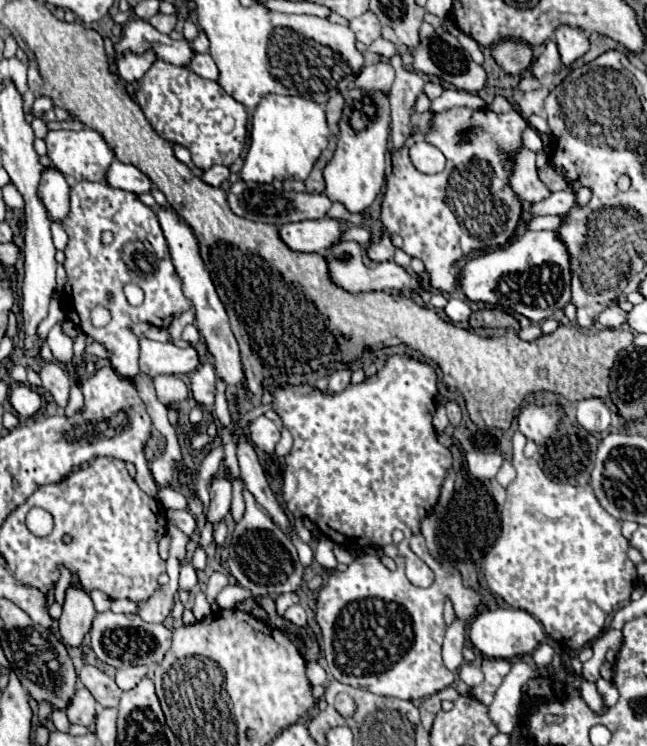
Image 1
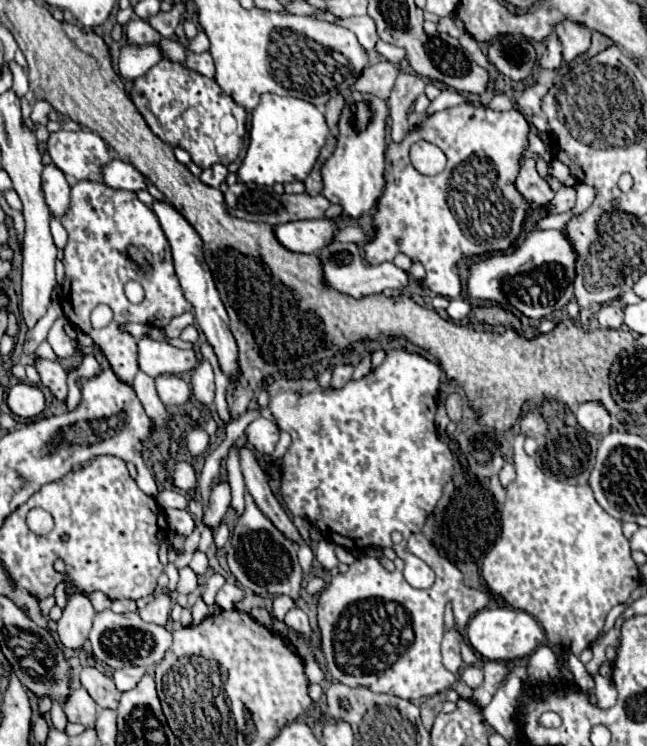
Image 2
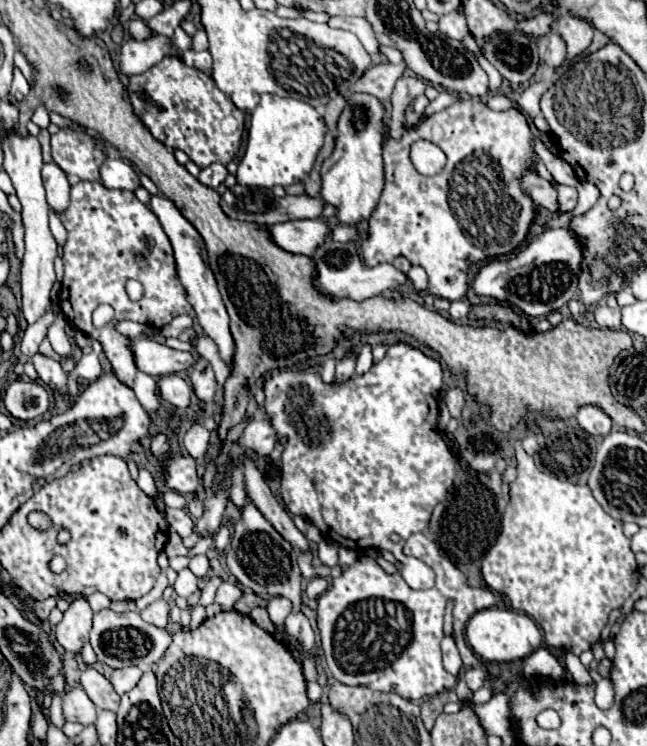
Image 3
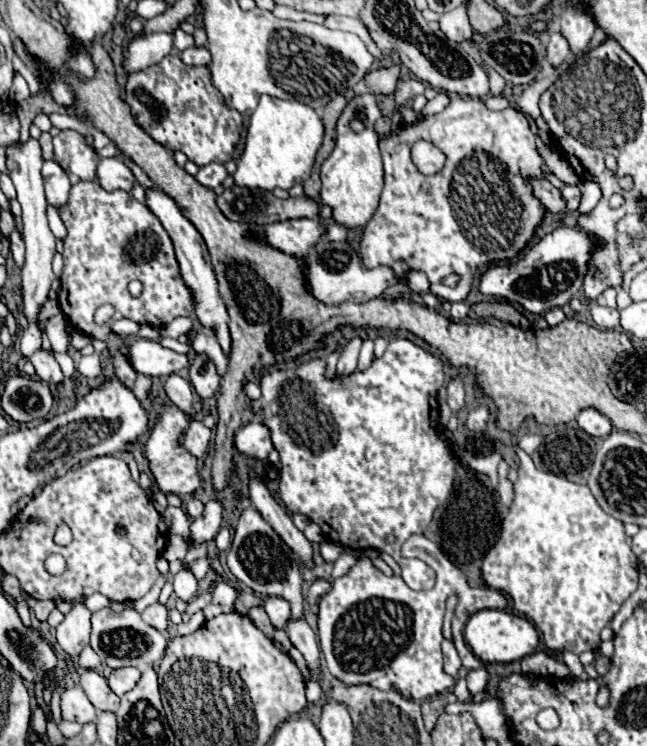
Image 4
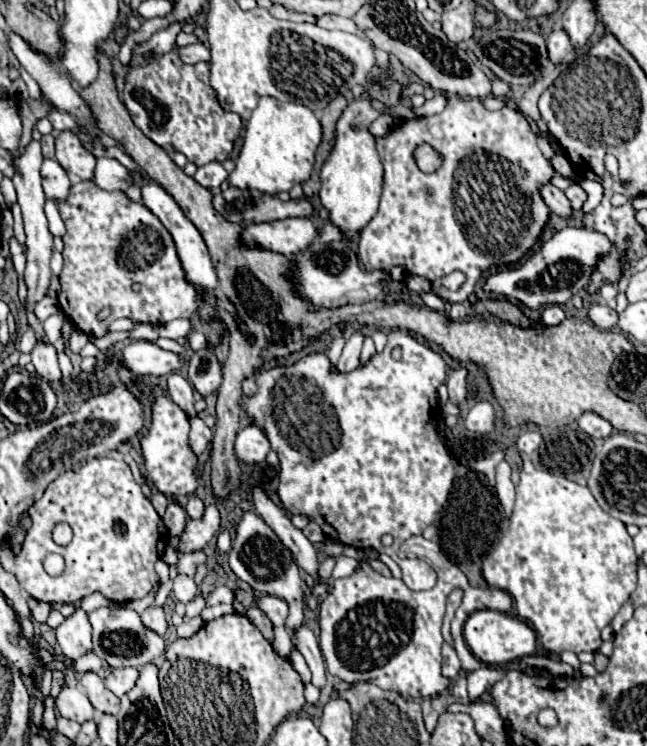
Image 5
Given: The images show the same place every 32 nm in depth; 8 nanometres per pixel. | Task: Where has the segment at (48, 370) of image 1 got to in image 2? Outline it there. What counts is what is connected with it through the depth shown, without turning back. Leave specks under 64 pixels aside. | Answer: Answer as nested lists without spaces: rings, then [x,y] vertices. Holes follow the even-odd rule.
[[[36,356],[34,358],[34,366],[36,366],[38,374],[40,374],[42,384],[46,388],[50,388],[52,394],[58,400],[66,400],[66,392],[68,392],[68,386],[66,386],[66,370],[60,366],[60,362],[46,360],[46,358]]]

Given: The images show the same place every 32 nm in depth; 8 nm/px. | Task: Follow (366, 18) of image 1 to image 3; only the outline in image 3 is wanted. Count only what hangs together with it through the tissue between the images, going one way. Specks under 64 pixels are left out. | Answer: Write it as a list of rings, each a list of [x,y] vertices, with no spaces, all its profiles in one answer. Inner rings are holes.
[[[332,16],[332,18],[328,20],[328,26],[332,26],[332,28],[342,28],[342,30],[348,30],[348,32],[354,32],[370,54],[378,54],[378,52],[380,52],[380,50],[378,50],[378,44],[376,44],[376,38],[372,36],[372,28],[370,28],[370,24],[368,24],[364,18]]]

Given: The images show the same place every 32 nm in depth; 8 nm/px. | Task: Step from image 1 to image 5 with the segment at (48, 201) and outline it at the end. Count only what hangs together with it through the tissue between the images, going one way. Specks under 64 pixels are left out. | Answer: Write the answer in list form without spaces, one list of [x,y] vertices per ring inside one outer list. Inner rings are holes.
[[[46,158],[42,162],[42,186],[44,186],[44,192],[48,198],[54,198],[56,202],[64,200],[68,196],[68,190],[70,190],[70,180],[68,180],[68,174],[64,172],[64,168],[60,168],[58,160],[50,160]]]

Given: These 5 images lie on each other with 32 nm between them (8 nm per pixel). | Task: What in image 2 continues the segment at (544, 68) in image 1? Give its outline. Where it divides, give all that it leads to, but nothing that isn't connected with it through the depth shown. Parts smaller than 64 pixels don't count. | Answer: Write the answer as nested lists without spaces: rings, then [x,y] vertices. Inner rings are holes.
[[[556,34],[548,36],[548,46],[546,46],[546,52],[540,56],[540,66],[542,68],[550,68],[550,70],[556,70],[560,68],[562,64],[562,44],[558,40]]]

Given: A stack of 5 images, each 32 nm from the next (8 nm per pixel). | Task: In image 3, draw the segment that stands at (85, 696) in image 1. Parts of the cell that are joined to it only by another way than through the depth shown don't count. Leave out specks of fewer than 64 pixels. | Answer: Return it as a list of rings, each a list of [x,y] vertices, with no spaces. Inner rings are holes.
[[[80,686],[64,692],[62,710],[68,722],[80,722],[84,726],[96,722],[96,706],[92,704],[92,700],[88,700],[86,692]]]

